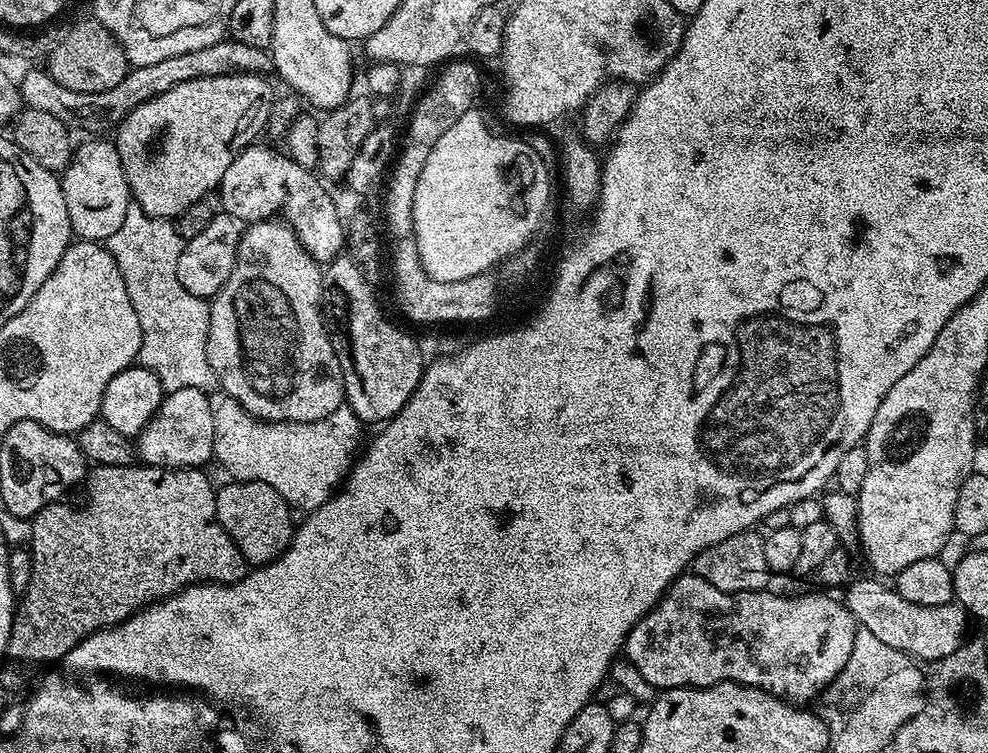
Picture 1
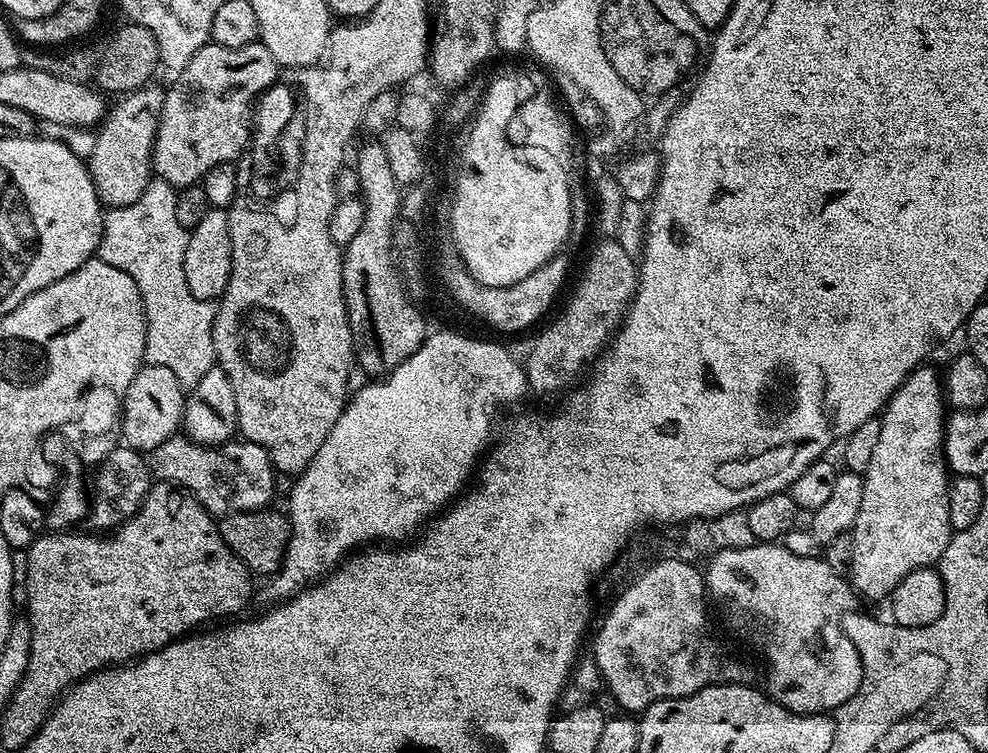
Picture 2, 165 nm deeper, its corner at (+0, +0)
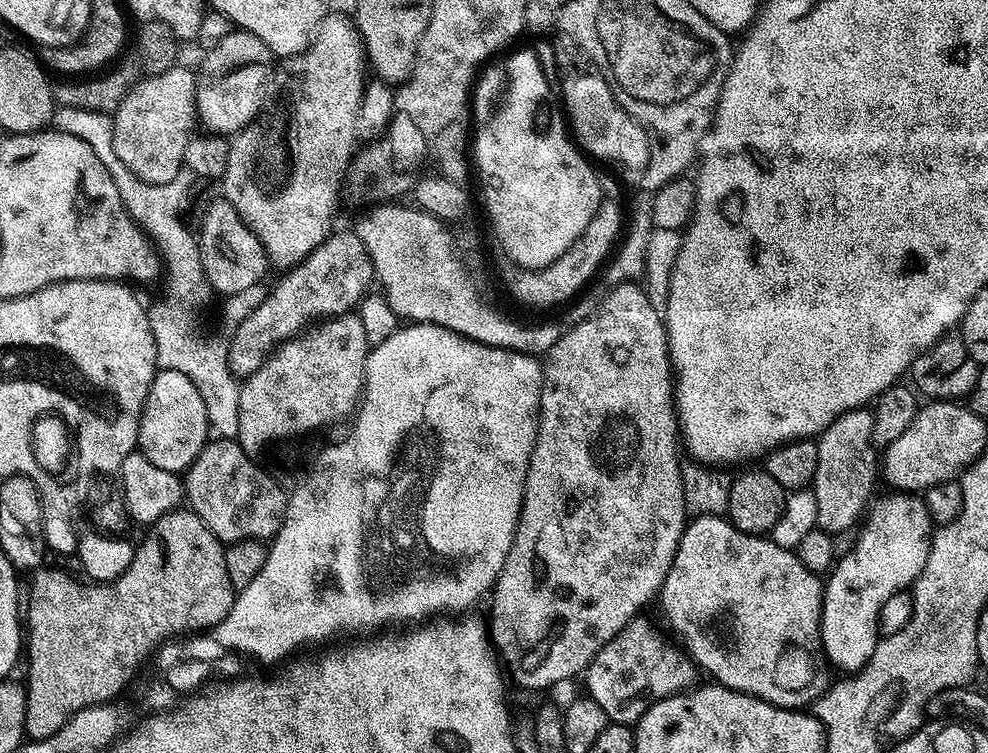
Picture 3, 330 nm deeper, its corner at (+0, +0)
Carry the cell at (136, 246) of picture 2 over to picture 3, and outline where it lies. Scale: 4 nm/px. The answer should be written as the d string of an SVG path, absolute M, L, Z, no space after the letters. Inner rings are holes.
M57 107L53 111L51 123L55 131L69 132L78 138L82 138L98 154L98 162L106 166L110 178L114 178L114 186L118 186L118 194L122 198L125 210L131 214L132 221L137 228L150 241L159 263L162 265L162 278L164 274L164 297L150 304L148 308L148 321L150 330L154 334L156 343L156 362L160 368L166 370L178 370L178 374L186 374L194 386L198 386L198 394L202 394L202 402L206 402L206 414L208 415L209 425L224 424L235 421L236 411L238 410L238 398L240 397L240 384L235 377L232 377L228 370L228 341L235 328L268 296L269 289L263 283L255 284L242 290L236 296L229 296L223 301L224 305L220 308L220 328L224 332L204 333L200 329L200 320L196 317L196 312L192 309L192 288L188 284L180 284L180 280L204 280L202 270L202 260L200 258L200 241L195 235L188 233L188 228L184 225L184 220L180 217L180 203L185 203L186 197L193 191L194 177L191 170L186 167L180 168L174 178L165 184L147 184L137 178L130 170L126 170L126 165L114 154L114 142L112 141L112 117L106 112L95 112L94 110L74 110L73 108Z

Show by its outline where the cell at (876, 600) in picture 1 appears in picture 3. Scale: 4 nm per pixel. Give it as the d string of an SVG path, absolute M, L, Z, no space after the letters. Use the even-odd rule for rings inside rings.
M697 516L689 519L684 529L684 533L682 534L682 538L678 542L678 550L674 554L674 562L670 566L670 574L666 574L666 582L660 588L658 593L658 604L661 604L661 606L664 607L664 616L670 623L672 623L673 630L676 631L682 639L684 639L685 645L683 644L683 647L686 649L688 655L696 661L697 665L699 665L703 671L705 668L705 670L712 675L709 677L711 677L715 683L722 684L725 688L732 688L735 692L745 692L751 696L757 696L758 699L770 702L779 708L795 708L797 710L804 710L809 706L815 705L816 700L820 696L824 695L826 689L829 687L830 679L828 680L828 672L824 669L824 664L826 665L826 657L824 655L823 648L820 646L820 615L822 614L822 606L824 605L824 584L817 573L806 570L806 566L802 566L802 562L798 557L796 557L795 551L784 549L782 546L776 545L771 538L765 538L763 535L744 533L742 530L736 529L731 520L725 518L724 516Z

